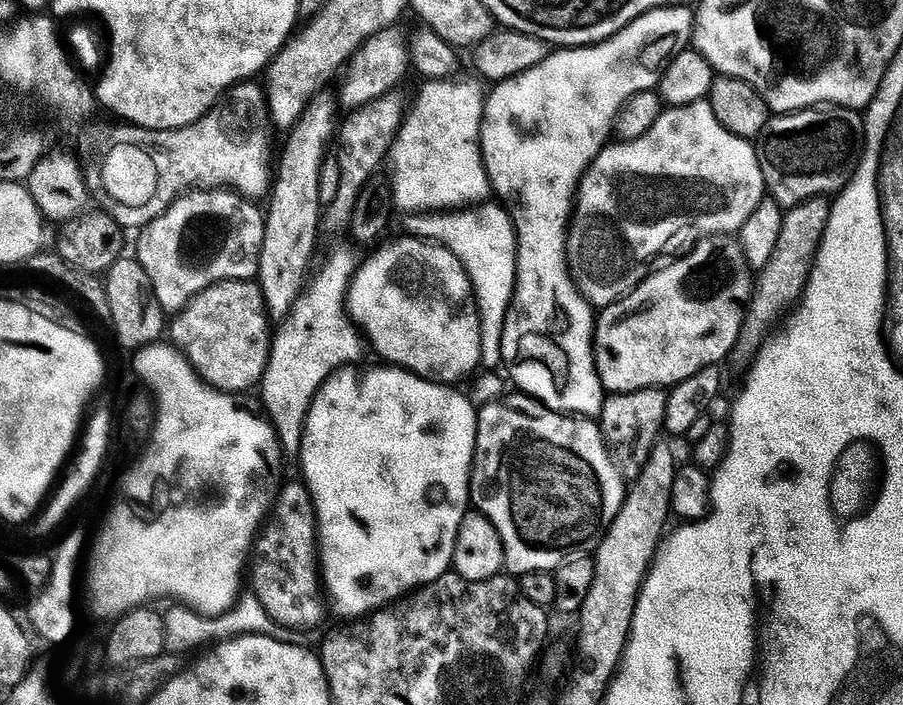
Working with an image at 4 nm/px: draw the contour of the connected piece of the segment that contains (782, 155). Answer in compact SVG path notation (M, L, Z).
M817 106L802 112L773 115L755 141L767 195L775 200L781 208L787 210L810 198L819 196L832 198L843 192L852 183L856 169L860 167L865 131L865 117L855 108Z

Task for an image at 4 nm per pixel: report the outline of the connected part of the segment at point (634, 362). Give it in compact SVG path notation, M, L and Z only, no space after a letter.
M676 258L672 264L659 268L645 275L638 287L595 317L592 349L596 355L598 378L605 393L630 394L647 388L670 390L675 384L686 382L686 378L694 378L694 374L702 370L723 365L723 360L731 357L732 349L738 342L744 328L743 316L718 318L690 315L684 308L684 292L690 286L690 274L684 269L684 263Z

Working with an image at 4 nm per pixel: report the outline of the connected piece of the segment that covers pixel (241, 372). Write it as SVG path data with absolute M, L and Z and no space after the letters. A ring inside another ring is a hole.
M224 280L220 284L212 284L205 292L200 292L192 297L187 304L179 309L176 321L171 321L171 343L179 351L183 352L197 376L220 392L237 394L244 392L261 383L264 379L264 371L268 365L268 353L270 351L270 332L268 336L268 324L270 317L268 309L264 306L264 291L259 283L251 280Z

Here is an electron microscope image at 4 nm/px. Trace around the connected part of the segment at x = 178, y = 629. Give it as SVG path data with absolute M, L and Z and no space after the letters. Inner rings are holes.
M251 592L243 593L239 600L236 601L235 607L220 617L213 617L211 620L207 620L199 613L183 606L174 606L172 608L172 610L163 613L163 646L165 653L170 656L171 654L190 652L210 641L210 643L223 642L236 639L239 636L264 635L274 637L278 641L286 641L288 644L297 644L300 640L297 631L281 628L280 625L274 623L266 614L262 604L258 602L258 598ZM248 612L252 612L252 616L248 616Z

